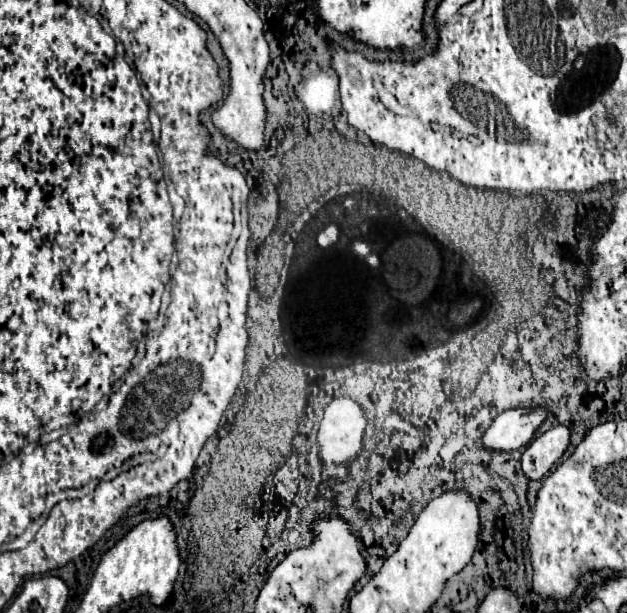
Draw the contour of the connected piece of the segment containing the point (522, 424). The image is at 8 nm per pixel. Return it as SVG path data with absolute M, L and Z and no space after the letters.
M513 408L499 414L483 432L481 444L489 452L511 452L529 444L547 418L543 408Z

